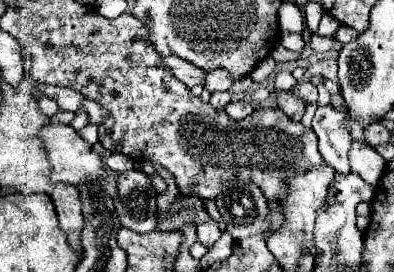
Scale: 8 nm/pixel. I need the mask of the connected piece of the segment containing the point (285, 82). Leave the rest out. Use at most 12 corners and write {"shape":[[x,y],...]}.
{"shape":[[279,72],[275,76],[275,88],[291,90],[297,80],[291,72]]}

